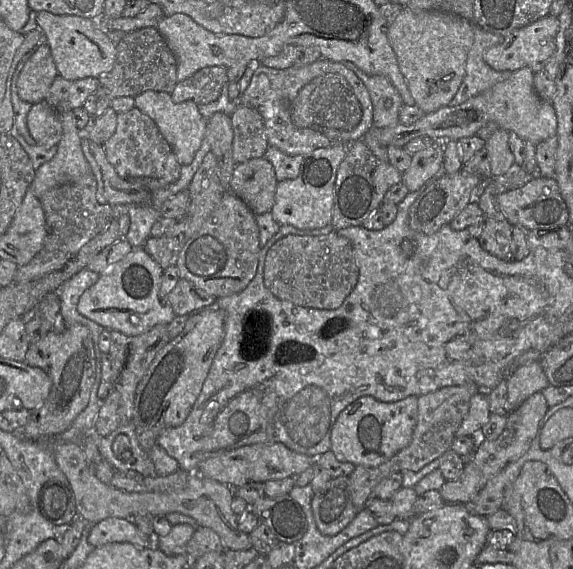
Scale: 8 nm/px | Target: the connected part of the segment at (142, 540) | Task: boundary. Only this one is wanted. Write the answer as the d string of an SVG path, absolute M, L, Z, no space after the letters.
M106 518L92 525L88 542L93 547L108 543L131 543L138 547L152 546L152 539L138 530L134 523L123 518Z

